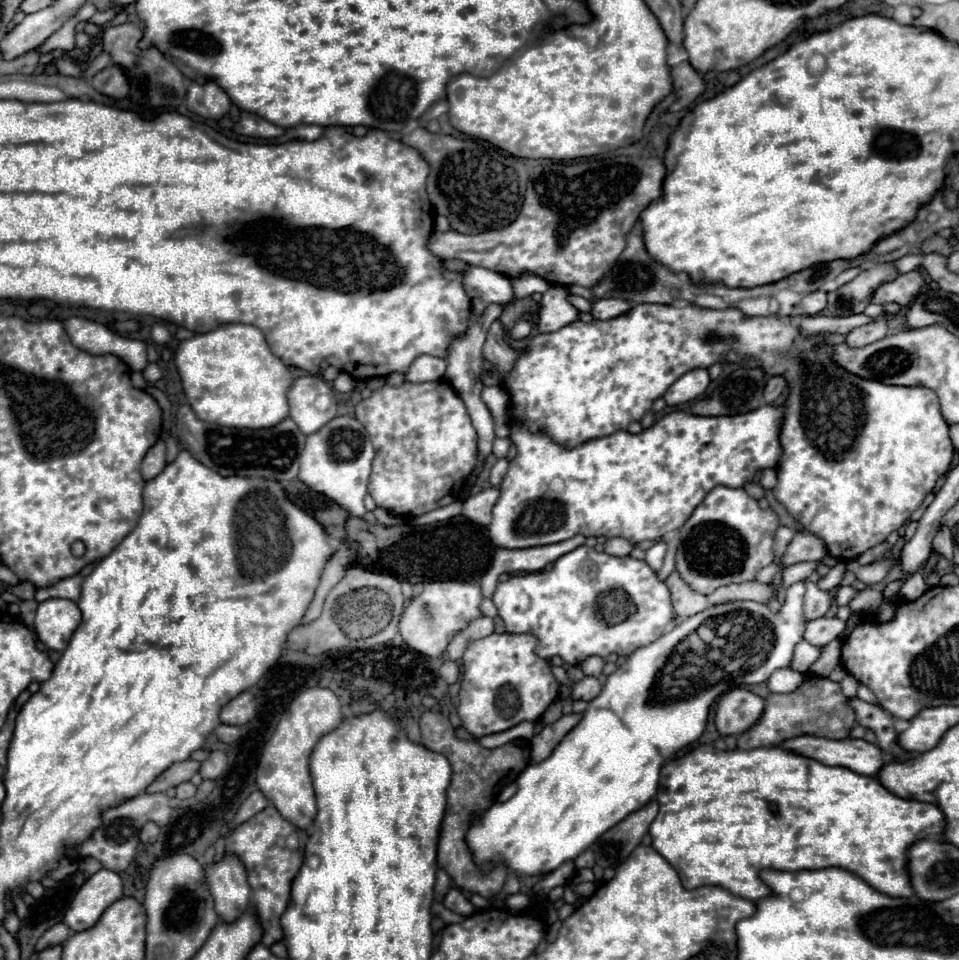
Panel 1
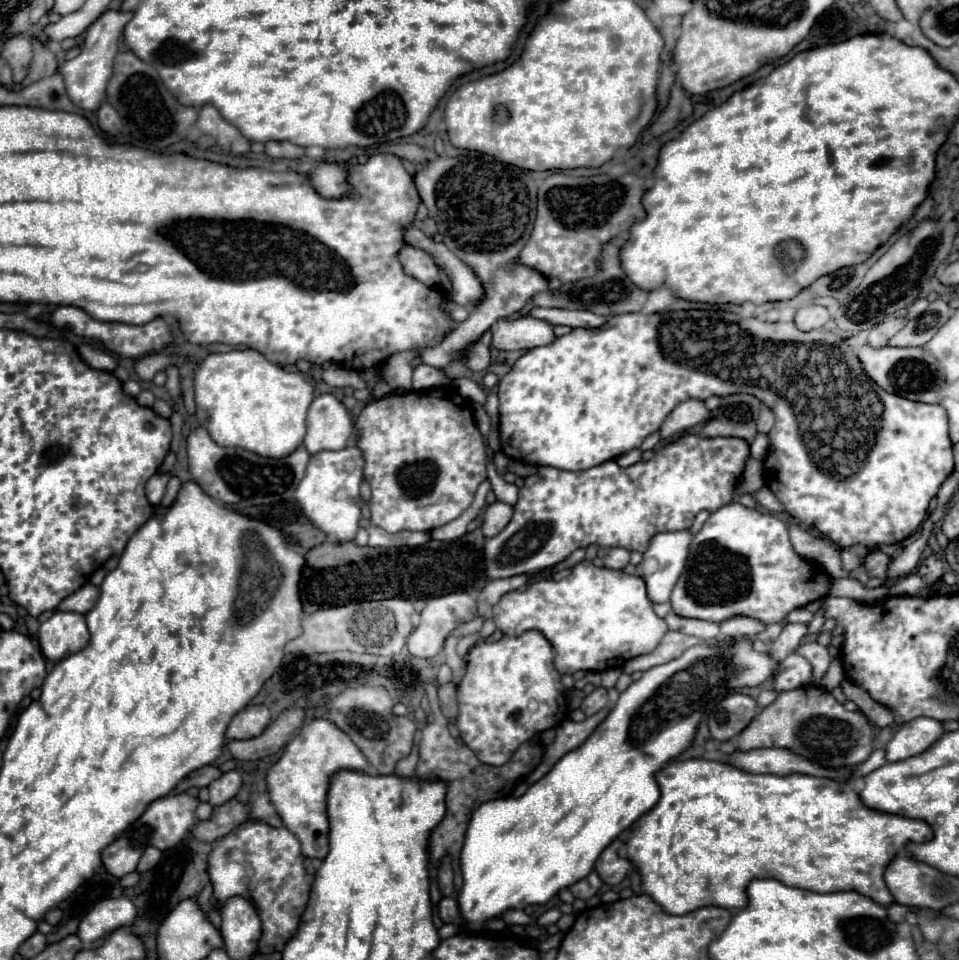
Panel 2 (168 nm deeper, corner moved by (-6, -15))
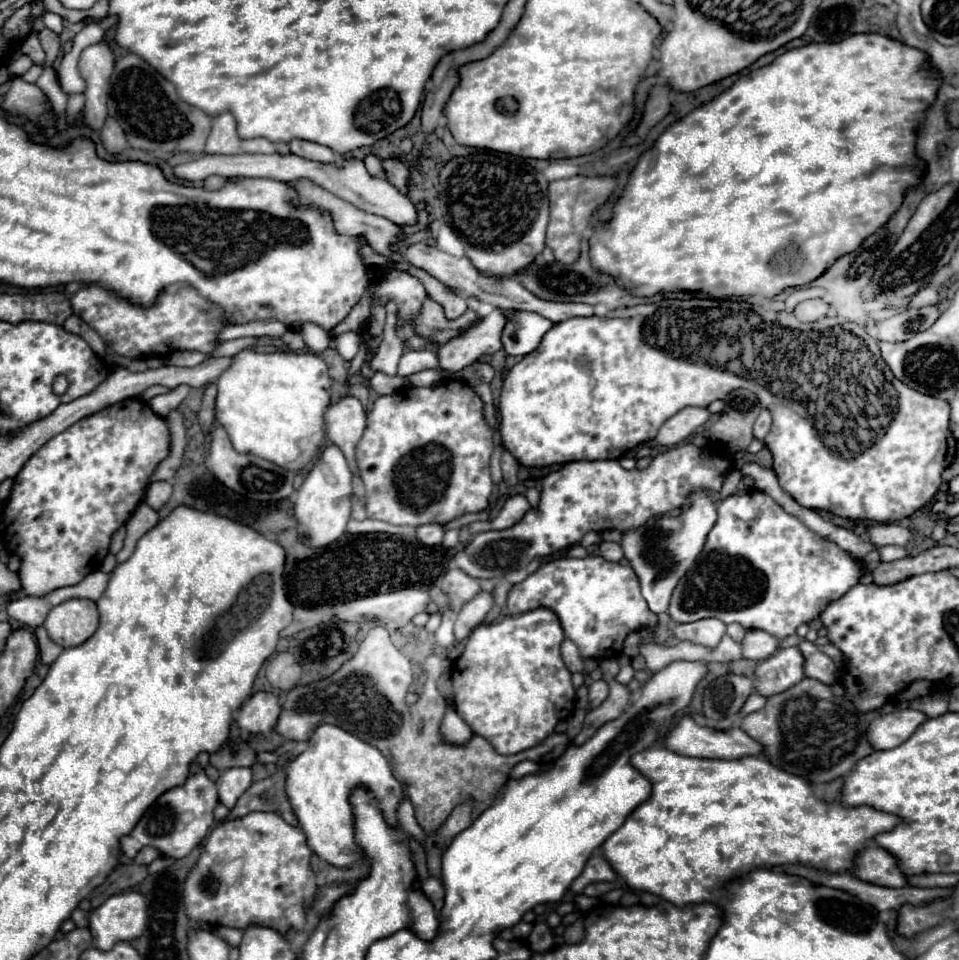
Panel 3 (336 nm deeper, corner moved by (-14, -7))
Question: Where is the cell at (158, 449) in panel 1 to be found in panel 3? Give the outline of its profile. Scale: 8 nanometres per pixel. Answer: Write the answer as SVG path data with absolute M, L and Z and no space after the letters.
M158 481L158 483L152 483L148 487L144 503L150 505L154 511L160 511L168 503L170 495L172 495L172 485L166 483L166 481Z

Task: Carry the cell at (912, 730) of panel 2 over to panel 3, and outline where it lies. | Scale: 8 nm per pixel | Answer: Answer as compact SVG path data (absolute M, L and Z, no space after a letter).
M900 709L876 715L868 725L868 743L874 749L898 747L902 739L908 739L914 733L914 727L918 727L922 719L926 719L926 715L916 709Z

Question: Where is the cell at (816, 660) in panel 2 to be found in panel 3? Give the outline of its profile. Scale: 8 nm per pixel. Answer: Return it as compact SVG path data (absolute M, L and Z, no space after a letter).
M802 641L802 643L798 645L798 649L800 649L802 657L804 657L804 675L806 675L806 677L818 679L818 681L822 681L822 683L826 683L826 685L836 683L836 677L834 677L836 665L834 665L834 661L832 661L830 657L822 655L822 653L816 649L816 645L810 643L810 641Z

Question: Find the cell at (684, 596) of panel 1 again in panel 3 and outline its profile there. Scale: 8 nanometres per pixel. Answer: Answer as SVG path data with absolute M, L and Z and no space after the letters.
M702 619L698 623L686 623L686 625L672 625L668 629L670 637L676 637L680 641L690 641L694 645L704 645L708 649L716 649L720 639L726 635L726 625L718 619Z

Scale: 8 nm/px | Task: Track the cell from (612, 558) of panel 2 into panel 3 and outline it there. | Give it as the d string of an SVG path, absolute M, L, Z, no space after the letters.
M602 541L600 543L600 555L606 559L606 561L620 561L622 559L622 547L618 547L618 543L612 543L612 541Z

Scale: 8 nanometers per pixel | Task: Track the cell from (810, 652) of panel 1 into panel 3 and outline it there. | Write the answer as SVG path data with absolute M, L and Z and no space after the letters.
M796 647L778 649L754 669L754 689L762 697L782 693L802 679L802 655Z

